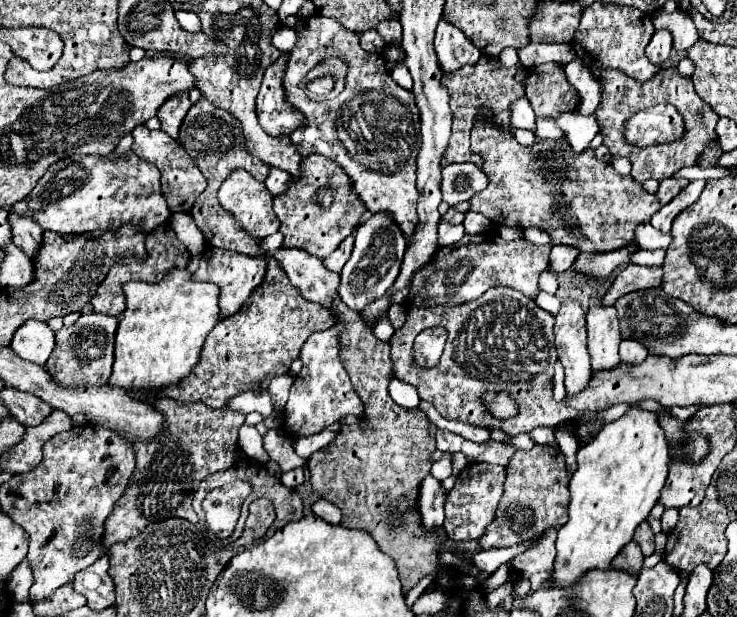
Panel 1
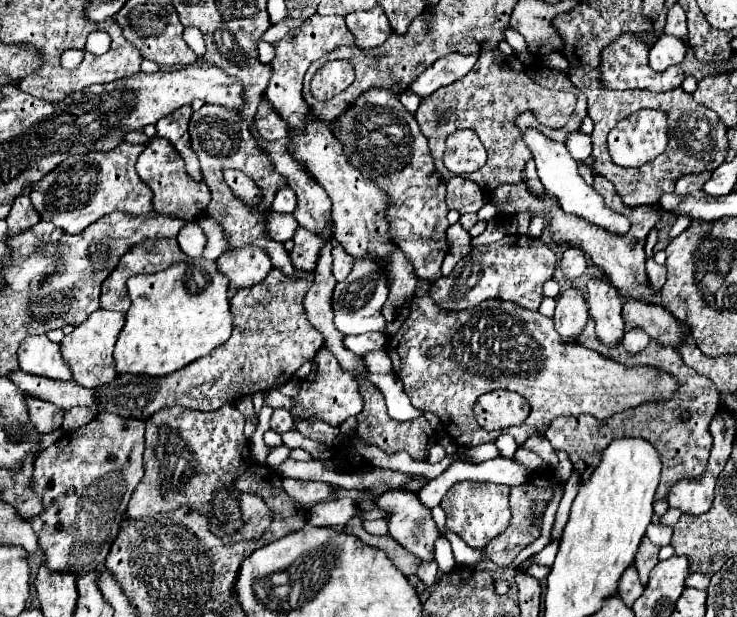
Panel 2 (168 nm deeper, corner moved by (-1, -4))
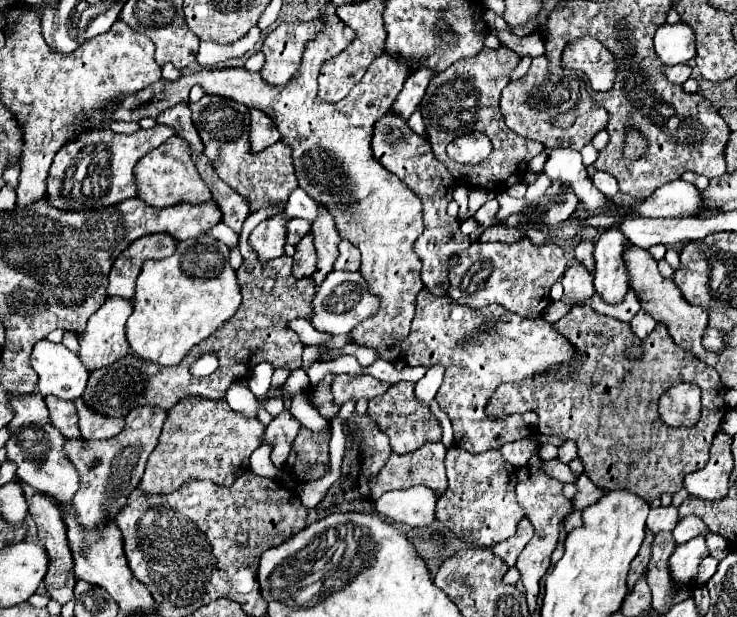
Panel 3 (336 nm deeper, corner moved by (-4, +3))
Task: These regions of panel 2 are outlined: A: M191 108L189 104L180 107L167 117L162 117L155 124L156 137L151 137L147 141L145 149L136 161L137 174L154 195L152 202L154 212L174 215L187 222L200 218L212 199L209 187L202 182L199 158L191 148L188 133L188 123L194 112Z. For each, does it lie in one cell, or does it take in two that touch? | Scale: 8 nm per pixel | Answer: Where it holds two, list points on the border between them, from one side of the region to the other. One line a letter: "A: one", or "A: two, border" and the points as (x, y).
A: two, border (156, 137), (163, 137), (178, 152), (186, 172), (195, 181), (201, 182)

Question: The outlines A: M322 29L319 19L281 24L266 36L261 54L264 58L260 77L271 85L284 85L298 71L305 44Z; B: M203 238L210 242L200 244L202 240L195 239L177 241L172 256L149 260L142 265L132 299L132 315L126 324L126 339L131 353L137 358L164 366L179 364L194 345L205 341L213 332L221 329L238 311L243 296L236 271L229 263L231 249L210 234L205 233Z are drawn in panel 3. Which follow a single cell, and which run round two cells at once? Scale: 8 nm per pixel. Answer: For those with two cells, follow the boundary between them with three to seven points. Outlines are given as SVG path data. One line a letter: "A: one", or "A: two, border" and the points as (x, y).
A: one
B: one

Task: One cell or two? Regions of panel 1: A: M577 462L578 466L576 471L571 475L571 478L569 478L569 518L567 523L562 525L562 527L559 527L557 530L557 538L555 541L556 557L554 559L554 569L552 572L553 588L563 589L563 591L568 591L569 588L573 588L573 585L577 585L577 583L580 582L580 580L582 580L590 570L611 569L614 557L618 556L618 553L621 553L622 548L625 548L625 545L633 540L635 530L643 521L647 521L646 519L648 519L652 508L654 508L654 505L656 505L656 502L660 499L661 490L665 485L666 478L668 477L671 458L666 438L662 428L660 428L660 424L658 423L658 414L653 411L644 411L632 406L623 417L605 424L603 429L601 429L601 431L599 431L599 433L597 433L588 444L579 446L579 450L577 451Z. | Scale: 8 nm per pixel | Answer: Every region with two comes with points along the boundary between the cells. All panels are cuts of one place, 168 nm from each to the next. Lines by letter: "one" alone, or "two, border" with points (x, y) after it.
A: one

